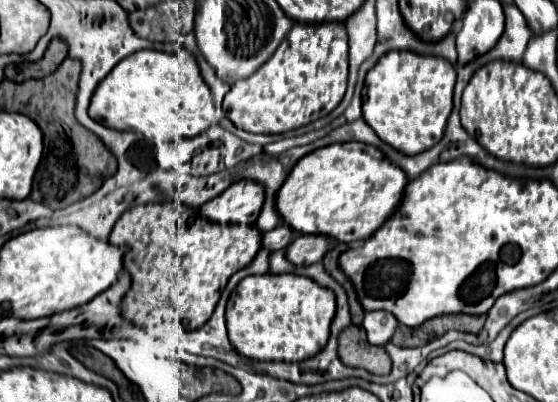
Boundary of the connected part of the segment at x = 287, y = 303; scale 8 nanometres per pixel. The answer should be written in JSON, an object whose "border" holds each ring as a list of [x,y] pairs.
{"border":[[[252,275],[236,285],[226,303],[228,339],[238,355],[252,361],[304,361],[324,349],[334,311],[334,293],[308,277]]]}

